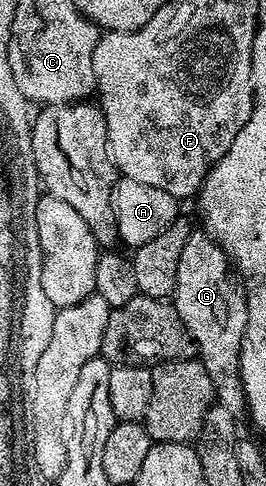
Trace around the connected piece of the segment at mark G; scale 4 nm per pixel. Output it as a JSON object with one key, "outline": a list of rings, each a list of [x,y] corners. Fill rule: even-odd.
{"outline":[[[193,231],[182,246],[174,294],[174,317],[184,324],[185,331],[200,348],[198,360],[206,367],[206,375],[210,375],[210,383],[216,392],[215,400],[231,413],[243,414],[246,402],[240,378],[240,352],[248,322],[248,308],[243,288],[230,268],[228,256],[203,231]]]}

